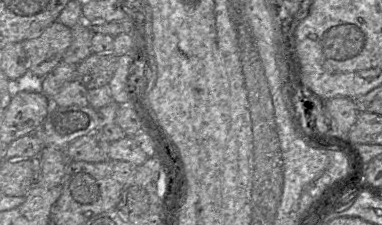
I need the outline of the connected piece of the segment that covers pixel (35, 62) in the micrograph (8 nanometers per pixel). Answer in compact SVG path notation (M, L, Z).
M55 21L39 36L23 41L24 57L28 59L28 72L43 78L63 59L71 44L71 28Z

